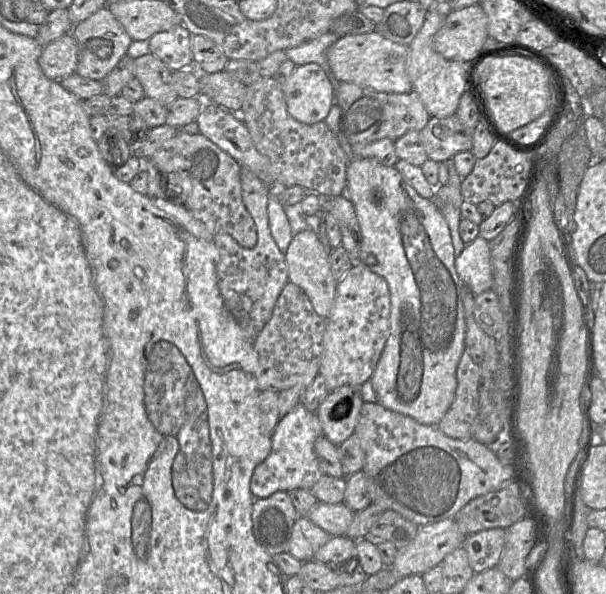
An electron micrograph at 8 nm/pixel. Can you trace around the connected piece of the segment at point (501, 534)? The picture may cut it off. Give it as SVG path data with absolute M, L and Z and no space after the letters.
M492 528L467 535L462 548L474 573L497 567L505 543L506 529Z

